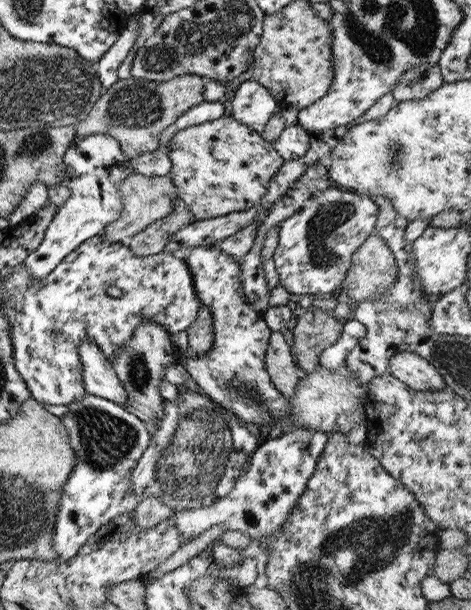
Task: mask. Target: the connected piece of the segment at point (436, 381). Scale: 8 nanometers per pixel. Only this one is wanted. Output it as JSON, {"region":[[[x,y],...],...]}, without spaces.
{"region":[[[411,352],[396,353],[389,360],[388,373],[417,391],[439,391],[447,388],[441,373],[425,357]]]}

